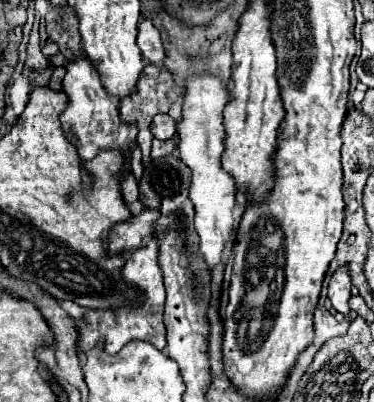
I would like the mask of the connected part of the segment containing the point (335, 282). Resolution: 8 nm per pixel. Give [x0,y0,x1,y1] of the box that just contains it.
[329,265,351,315]

